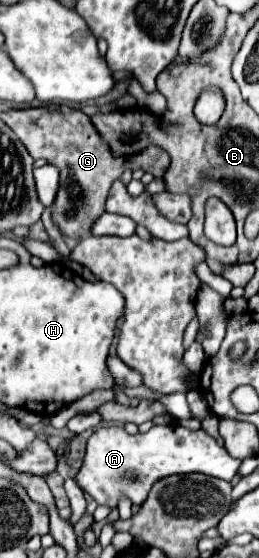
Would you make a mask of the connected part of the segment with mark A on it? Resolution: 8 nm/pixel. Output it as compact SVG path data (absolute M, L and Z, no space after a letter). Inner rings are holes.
M154 425L148 433L126 433L124 427L102 427L88 439L82 469L76 483L96 499L98 505L116 507L118 497L126 495L134 505L142 505L154 481L174 473L204 473L232 481L242 461L230 457L206 431L190 431L182 425Z

